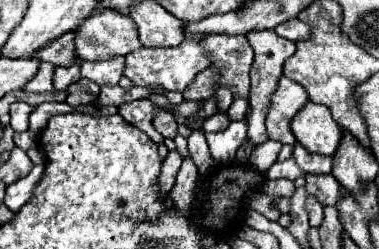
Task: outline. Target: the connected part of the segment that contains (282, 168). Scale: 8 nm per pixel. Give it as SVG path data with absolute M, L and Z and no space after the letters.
M289 158L289 160L285 160L285 162L277 162L277 164L273 164L273 166L269 168L269 172L265 172L265 174L267 174L265 178L289 178L289 180L295 180L297 176L303 176L301 168L299 168L297 164L293 164L293 162L295 162L295 160Z

